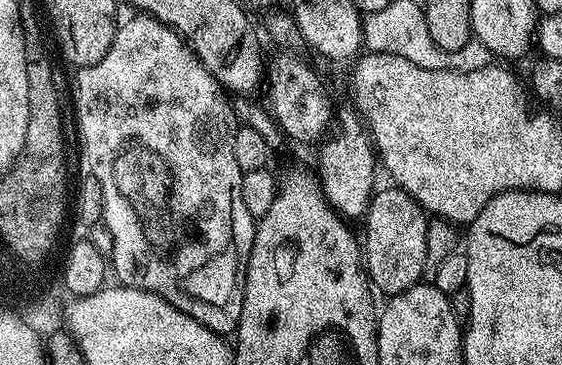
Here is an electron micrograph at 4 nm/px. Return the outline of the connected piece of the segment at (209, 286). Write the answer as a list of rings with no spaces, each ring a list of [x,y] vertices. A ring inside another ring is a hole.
[[[134,17],[116,29],[113,44],[102,60],[81,70],[77,76],[80,81],[79,107],[85,139],[81,156],[87,161],[86,169],[97,180],[97,184],[101,184],[101,222],[109,228],[109,236],[113,236],[113,252],[109,256],[109,266],[114,277],[116,274],[119,277],[116,279],[122,285],[153,292],[173,304],[173,308],[185,312],[185,316],[205,324],[205,328],[209,328],[213,333],[231,336],[239,326],[243,307],[243,280],[257,229],[256,219],[249,216],[249,208],[245,208],[245,200],[241,200],[241,180],[245,172],[237,168],[237,160],[233,157],[233,136],[237,129],[235,112],[232,103],[223,99],[225,94],[218,80],[205,68],[205,64],[201,64],[199,57],[175,30],[170,30],[155,18]]]

